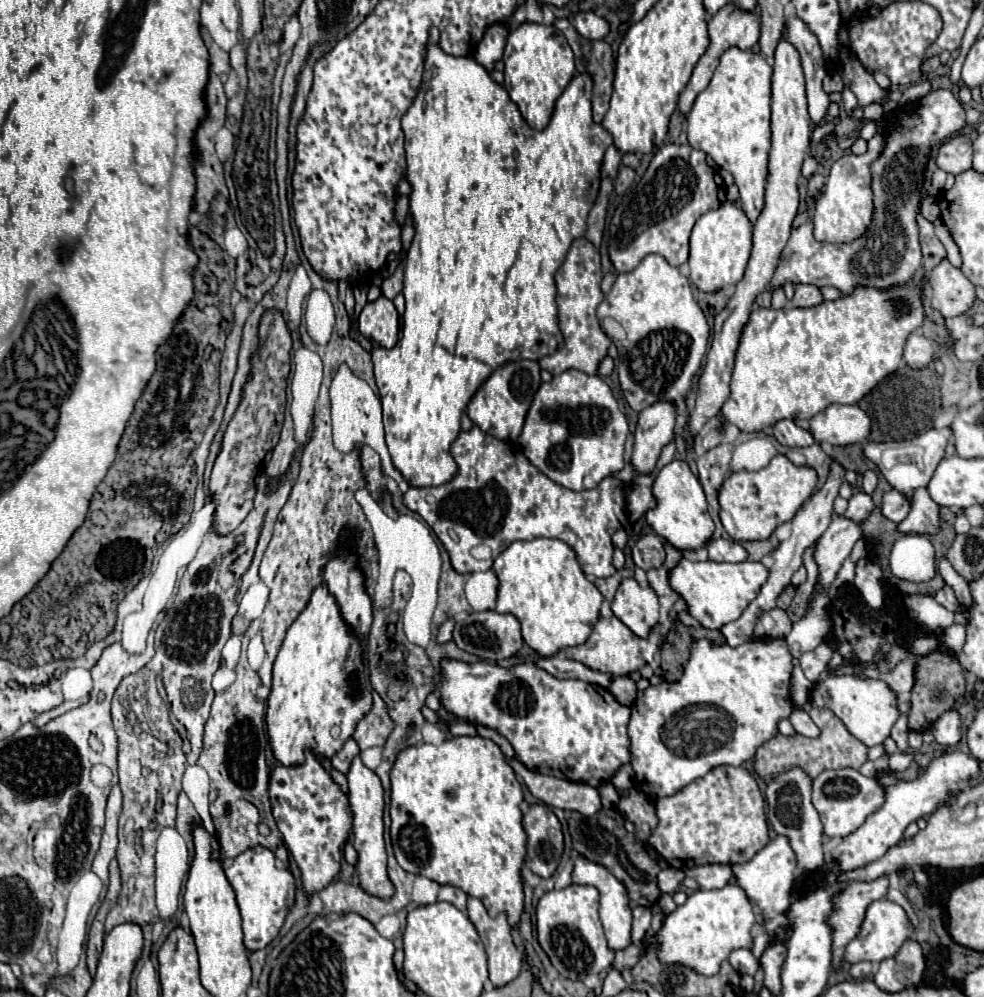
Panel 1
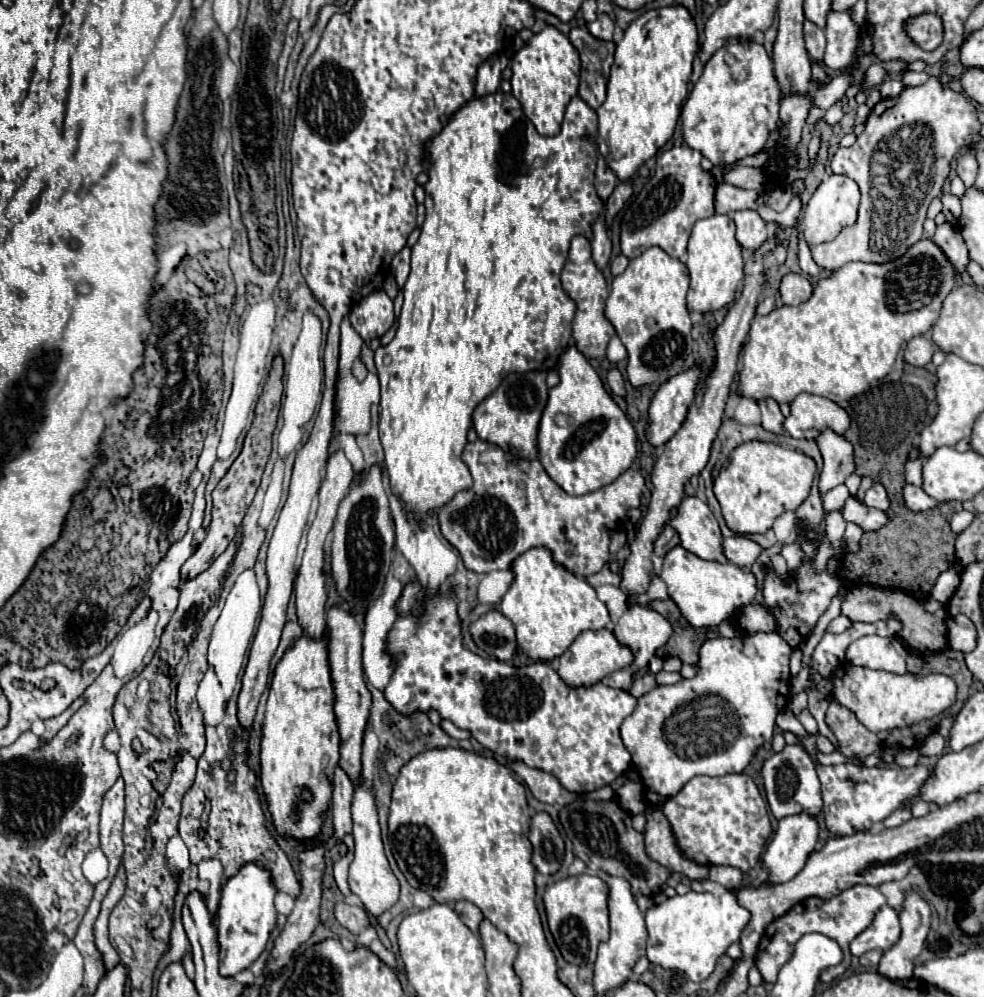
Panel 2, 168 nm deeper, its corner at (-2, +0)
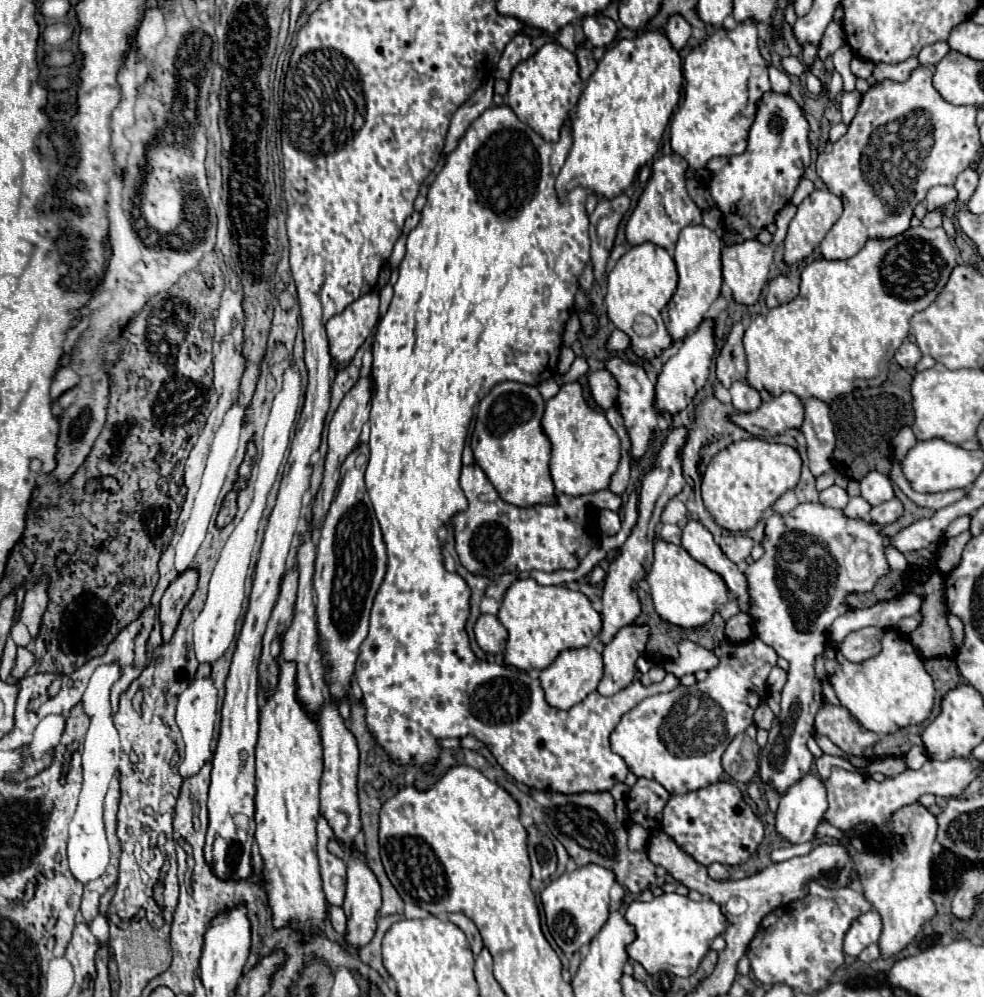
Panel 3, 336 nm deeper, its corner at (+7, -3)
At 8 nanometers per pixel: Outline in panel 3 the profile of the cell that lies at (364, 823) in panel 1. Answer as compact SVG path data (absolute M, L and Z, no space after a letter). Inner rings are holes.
M353 847L347 857L347 891L343 909L349 923L351 945L365 945L371 941L375 931L375 915L381 907L381 885L373 875L363 851Z

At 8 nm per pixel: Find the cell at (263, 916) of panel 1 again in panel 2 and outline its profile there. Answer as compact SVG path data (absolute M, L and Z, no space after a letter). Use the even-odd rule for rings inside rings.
M246 864L240 868L238 876L232 876L224 888L220 898L220 908L216 912L216 928L218 928L218 958L220 958L220 974L236 976L246 970L266 948L268 936L276 922L274 908L274 884L270 884L270 872L258 868L256 864Z

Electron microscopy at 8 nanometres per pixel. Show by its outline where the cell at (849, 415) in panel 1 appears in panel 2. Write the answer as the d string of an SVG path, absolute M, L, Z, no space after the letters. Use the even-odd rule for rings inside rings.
M804 392L790 402L790 414L784 418L782 426L792 438L810 440L816 438L822 428L834 428L834 432L844 434L850 426L850 418L832 400Z

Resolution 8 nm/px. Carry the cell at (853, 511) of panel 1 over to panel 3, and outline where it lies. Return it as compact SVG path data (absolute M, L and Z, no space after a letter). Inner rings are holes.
M871 471L867 473L863 479L861 479L861 497L869 503L869 505L881 505L889 499L893 499L893 487L891 487L891 481L877 473L877 471Z

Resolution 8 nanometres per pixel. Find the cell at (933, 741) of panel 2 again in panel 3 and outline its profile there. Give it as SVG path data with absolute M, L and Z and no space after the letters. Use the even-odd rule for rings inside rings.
M923 745L911 747L909 753L905 755L905 765L911 767L911 769L919 769L925 761L927 761L927 755L925 755L925 747Z

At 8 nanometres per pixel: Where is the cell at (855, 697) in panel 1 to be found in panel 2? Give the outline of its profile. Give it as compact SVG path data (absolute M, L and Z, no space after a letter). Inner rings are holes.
M842 662L840 668L834 672L832 682L834 682L832 690L834 698L842 706L850 708L870 732L878 730L890 732L894 728L904 728L914 722L934 718L956 702L956 684L952 678L944 674L926 674L926 676L918 676L912 672L894 674Z

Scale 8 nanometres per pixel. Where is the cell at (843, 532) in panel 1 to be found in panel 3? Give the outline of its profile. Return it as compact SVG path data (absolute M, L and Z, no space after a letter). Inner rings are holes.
M891 499L887 503L881 503L881 505L873 507L869 517L867 517L867 521L877 523L877 525L887 525L887 523L893 523L901 513L903 513L901 501L899 499Z

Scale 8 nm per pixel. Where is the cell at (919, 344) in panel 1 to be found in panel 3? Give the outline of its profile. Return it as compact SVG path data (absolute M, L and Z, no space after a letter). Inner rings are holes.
M911 339L903 341L903 345L895 351L895 361L897 361L903 369L913 369L919 359L921 359L921 349L919 349Z

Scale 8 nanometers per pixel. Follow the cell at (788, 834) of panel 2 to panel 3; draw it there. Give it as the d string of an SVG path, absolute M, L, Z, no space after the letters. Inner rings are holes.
M809 773L781 797L775 813L775 831L793 845L807 843L815 837L825 809L825 787L819 777Z

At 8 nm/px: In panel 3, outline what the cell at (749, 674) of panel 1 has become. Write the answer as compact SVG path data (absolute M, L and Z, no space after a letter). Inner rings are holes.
M755 637L745 643L721 643L715 647L715 655L719 659L719 665L707 673L705 681L643 699L621 717L615 731L611 733L611 749L623 757L627 767L637 777L661 783L671 795L695 791L719 781L725 773L721 757L727 745L733 741L735 735L743 733L749 725L753 725L755 709L769 697L767 677L777 665L777 653L773 651L773 647L761 643L761 639Z

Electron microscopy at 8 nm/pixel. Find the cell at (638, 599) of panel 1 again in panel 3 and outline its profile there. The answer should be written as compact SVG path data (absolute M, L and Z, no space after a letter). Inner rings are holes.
M625 625L611 643L603 649L603 661L605 661L605 675L597 687L601 695L615 695L617 691L625 689L637 673L635 661L645 651L645 645L649 643L651 627L649 625Z

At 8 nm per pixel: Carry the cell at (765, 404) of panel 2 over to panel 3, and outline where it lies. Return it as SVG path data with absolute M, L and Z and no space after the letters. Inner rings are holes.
M737 381L731 385L729 389L731 397L733 397L733 405L737 411L741 413L749 413L749 411L757 411L757 407L761 407L761 397L759 393L747 385L747 381Z

